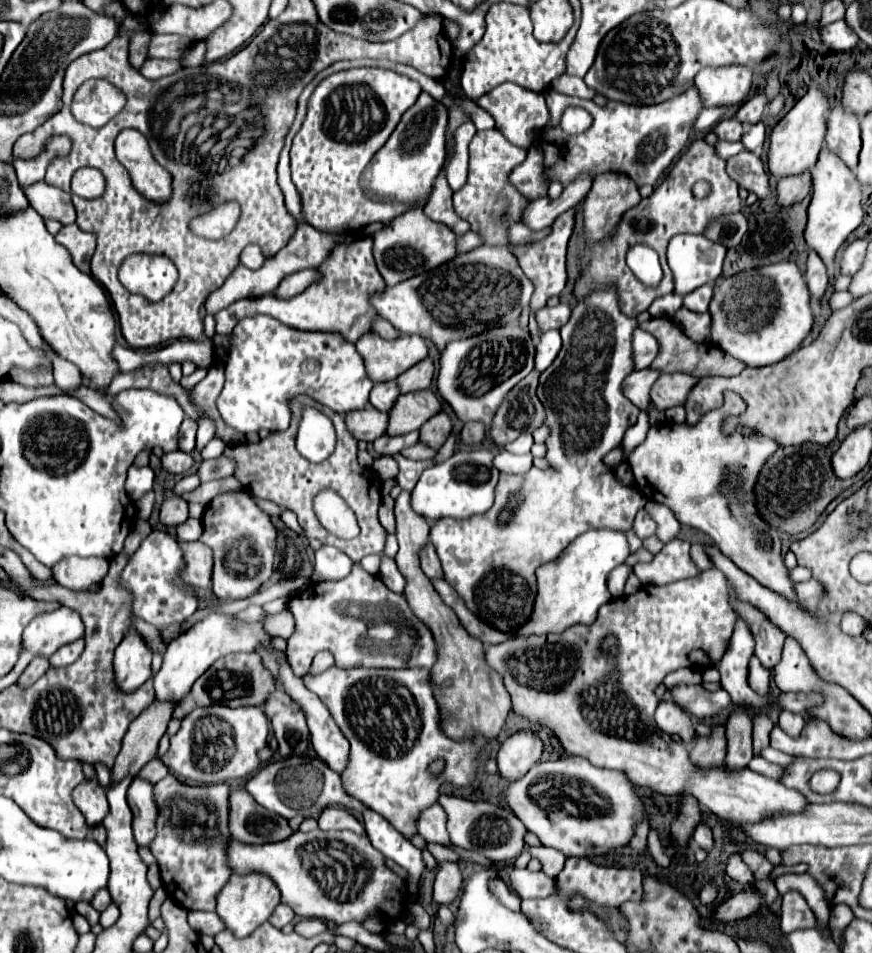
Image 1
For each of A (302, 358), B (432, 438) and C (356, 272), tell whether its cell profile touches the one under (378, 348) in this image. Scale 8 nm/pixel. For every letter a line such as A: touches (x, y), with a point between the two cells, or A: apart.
A: touches (364, 364)
B: apart
C: touches (363, 335)

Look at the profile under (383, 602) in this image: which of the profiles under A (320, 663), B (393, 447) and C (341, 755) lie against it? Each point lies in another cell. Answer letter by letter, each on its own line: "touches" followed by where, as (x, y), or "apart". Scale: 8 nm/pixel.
A: touches (319, 652)
B: apart
C: touches (292, 670)

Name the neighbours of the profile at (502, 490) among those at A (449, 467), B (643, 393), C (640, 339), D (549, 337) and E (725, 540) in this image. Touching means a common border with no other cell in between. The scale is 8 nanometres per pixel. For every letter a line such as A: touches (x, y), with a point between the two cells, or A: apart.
A: touches (473, 515)
B: touches (625, 395)
C: touches (631, 347)
D: touches (557, 353)
E: touches (641, 492)

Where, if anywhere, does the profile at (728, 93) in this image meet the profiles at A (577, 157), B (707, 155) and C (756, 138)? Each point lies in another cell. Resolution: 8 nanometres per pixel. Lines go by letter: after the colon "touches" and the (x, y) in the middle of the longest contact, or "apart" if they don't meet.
A: touches (700, 95)
B: apart
C: apart

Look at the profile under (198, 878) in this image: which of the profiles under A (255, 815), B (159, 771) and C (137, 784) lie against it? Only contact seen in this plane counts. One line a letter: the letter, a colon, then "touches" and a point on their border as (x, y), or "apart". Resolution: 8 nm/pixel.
A: touches (229, 813)
B: touches (160, 779)
C: touches (156, 814)

